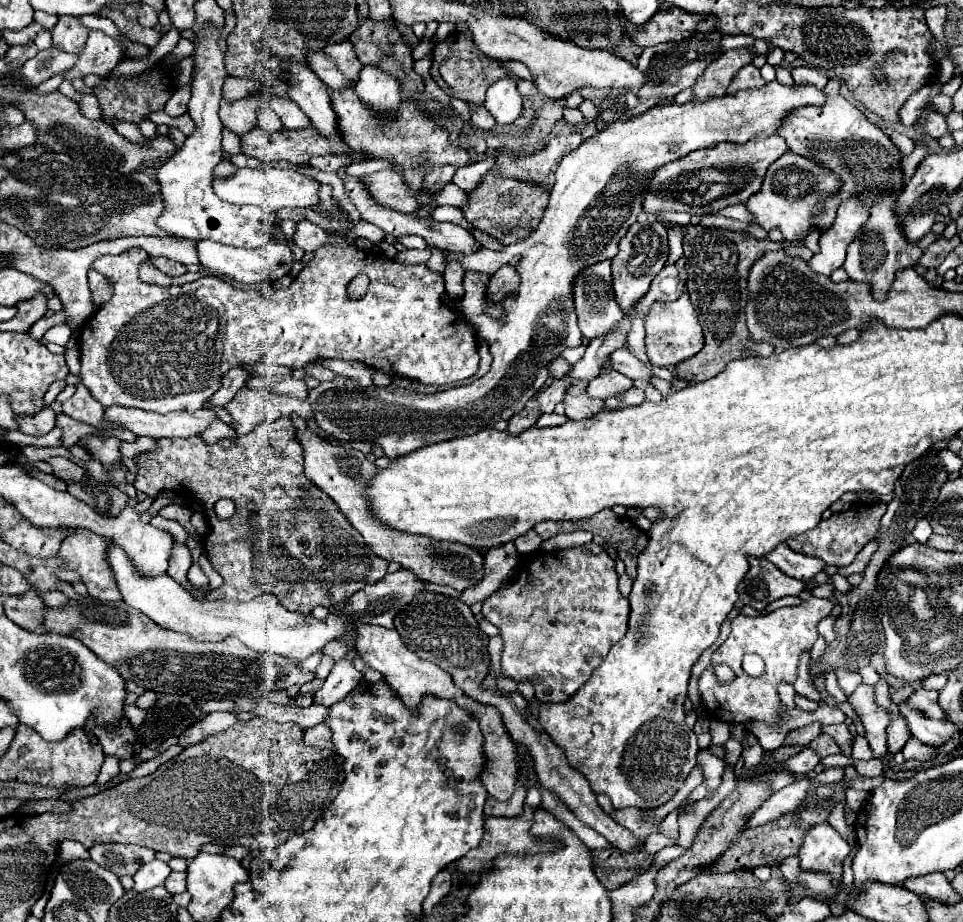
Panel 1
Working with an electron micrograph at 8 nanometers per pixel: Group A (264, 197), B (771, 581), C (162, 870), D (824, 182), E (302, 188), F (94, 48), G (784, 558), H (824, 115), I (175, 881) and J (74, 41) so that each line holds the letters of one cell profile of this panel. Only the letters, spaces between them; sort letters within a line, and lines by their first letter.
A E
B
C
D
F
G
H
I
J

